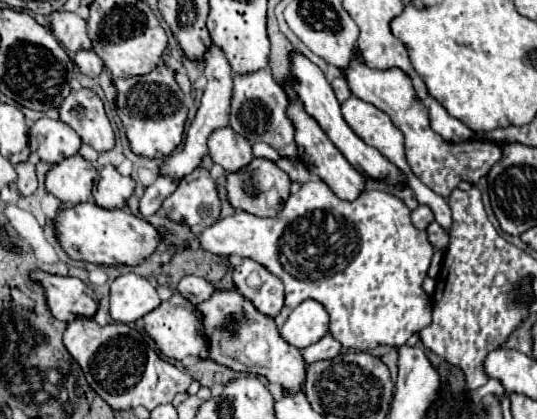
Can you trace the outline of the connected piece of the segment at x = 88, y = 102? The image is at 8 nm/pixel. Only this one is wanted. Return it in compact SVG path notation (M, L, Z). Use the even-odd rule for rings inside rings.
M91 89L73 91L59 107L59 119L67 123L83 143L95 151L109 151L115 147L115 135L105 115L103 101Z

